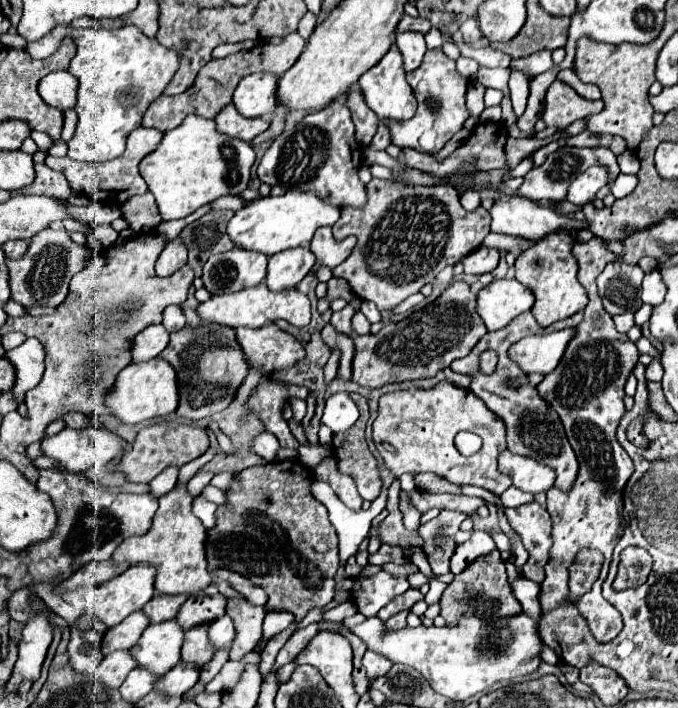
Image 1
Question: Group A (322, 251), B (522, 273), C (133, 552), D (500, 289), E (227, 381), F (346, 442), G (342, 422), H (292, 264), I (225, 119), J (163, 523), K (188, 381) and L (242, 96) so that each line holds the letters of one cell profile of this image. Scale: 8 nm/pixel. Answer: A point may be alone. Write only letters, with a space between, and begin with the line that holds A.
A
B
C J
D
E K
F
G
H
I
L

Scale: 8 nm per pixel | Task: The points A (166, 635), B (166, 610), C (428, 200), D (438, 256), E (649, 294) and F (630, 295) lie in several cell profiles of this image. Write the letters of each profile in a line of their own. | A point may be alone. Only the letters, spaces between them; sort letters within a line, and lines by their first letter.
A
B
C D
E
F

